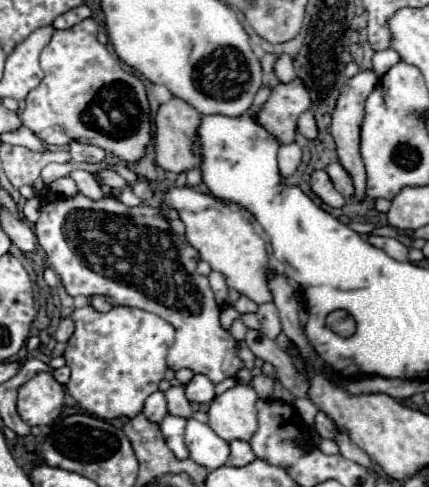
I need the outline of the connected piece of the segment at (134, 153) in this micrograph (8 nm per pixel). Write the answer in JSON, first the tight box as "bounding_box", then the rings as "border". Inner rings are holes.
{"bounding_box":[21,18,153,164],"border":[[[87,18],[75,24],[69,30],[57,30],[47,48],[41,52],[41,68],[45,72],[39,88],[29,92],[27,108],[21,114],[23,126],[33,130],[45,144],[69,144],[71,140],[79,140],[85,144],[93,144],[103,148],[105,152],[121,158],[127,164],[135,164],[145,156],[145,150],[153,138],[153,122],[151,108],[147,102],[147,92],[139,76],[125,72],[119,60],[97,40],[99,24],[93,18]]]}

